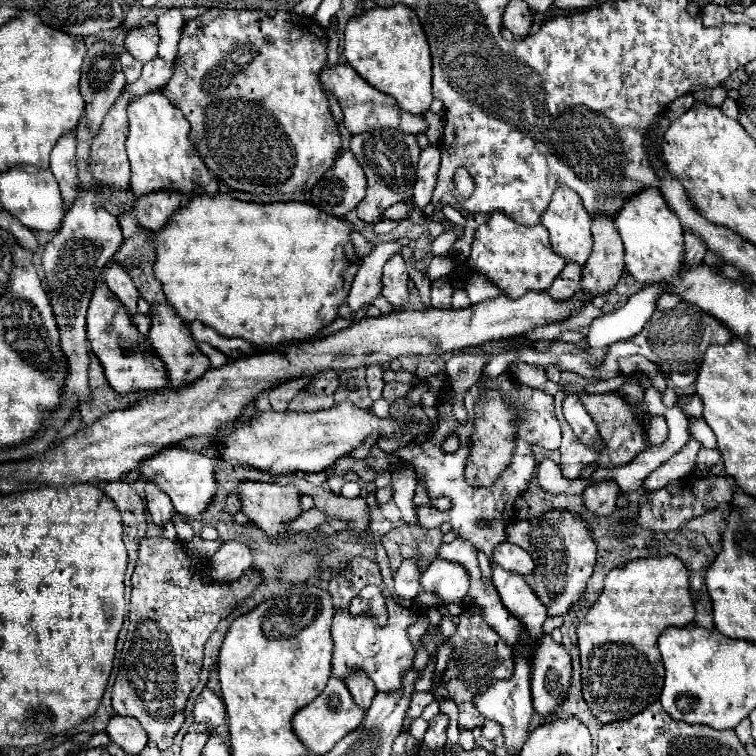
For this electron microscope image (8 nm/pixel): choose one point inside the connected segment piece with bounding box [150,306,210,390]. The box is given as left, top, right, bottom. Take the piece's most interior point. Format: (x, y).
(184, 363)

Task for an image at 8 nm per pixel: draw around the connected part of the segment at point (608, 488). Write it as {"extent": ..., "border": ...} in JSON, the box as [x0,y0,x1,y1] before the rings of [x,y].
{"extent":[582,480,620,516],"border":[[[606,480],[606,482],[600,482],[600,484],[588,486],[584,490],[584,494],[582,494],[582,500],[584,500],[584,506],[592,514],[608,516],[616,508],[616,496],[618,496],[618,492],[620,492],[618,484],[614,480]]]}

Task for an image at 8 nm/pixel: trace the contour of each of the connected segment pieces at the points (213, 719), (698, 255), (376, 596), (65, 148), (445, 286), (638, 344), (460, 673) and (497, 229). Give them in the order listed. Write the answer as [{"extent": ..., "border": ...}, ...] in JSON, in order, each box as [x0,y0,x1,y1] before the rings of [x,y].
[{"extent":[194,688,226,728],"border":[[[204,688],[194,704],[194,724],[204,724],[210,728],[218,728],[226,722],[224,702],[216,692]]]},{"extent":[684,232,706,268],"border":[[[684,232],[684,262],[686,262],[686,268],[694,268],[702,262],[706,254],[706,246],[702,246],[702,242],[698,242],[698,238],[690,232]]]},{"extent":[349,586,388,625],"border":[[[366,586],[352,600],[349,611],[352,616],[365,613],[373,615],[379,625],[385,625],[388,618],[382,592],[375,586]]]},{"extent":[50,130,78,204],"border":[[[76,130],[66,132],[58,138],[58,142],[52,150],[52,158],[50,158],[50,170],[60,184],[64,204],[72,204],[76,198],[76,192],[78,192],[74,152],[76,152]]]},{"extent":[432,278,452,308],"border":[[[440,278],[432,282],[432,306],[434,308],[450,308],[450,296],[452,296],[452,284],[446,278]]]},{"extent":[606,302,734,386],"border":[[[680,302],[676,308],[656,310],[654,318],[650,318],[650,322],[646,324],[646,330],[642,330],[642,334],[638,334],[638,338],[610,346],[606,364],[614,362],[616,358],[622,358],[622,356],[642,354],[648,360],[652,360],[654,364],[658,364],[660,370],[672,380],[674,386],[694,384],[694,378],[698,376],[698,366],[704,358],[706,348],[714,342],[726,344],[726,342],[730,342],[730,338],[734,338],[734,334],[728,332],[728,328],[718,318],[704,312],[696,304]]]},{"extent":[438,606,514,730],"border":[[[472,606],[462,610],[456,632],[448,638],[440,634],[438,642],[440,644],[446,644],[446,642],[454,644],[454,652],[448,658],[448,664],[444,670],[444,684],[446,684],[450,698],[456,702],[456,706],[460,710],[460,728],[474,730],[476,726],[480,726],[484,722],[484,716],[474,706],[474,696],[488,690],[498,680],[512,678],[514,654],[510,648],[506,648],[506,642],[502,642],[502,638],[498,638],[498,634],[494,634],[494,630],[488,630],[486,622],[482,622],[478,610],[474,610]]]},{"extent":[468,210,566,298],"border":[[[498,210],[490,212],[488,220],[476,228],[468,264],[474,272],[490,278],[504,294],[510,294],[512,298],[520,298],[528,290],[548,290],[566,266],[564,258],[554,254],[548,240],[548,230],[542,224],[522,226]]]}]

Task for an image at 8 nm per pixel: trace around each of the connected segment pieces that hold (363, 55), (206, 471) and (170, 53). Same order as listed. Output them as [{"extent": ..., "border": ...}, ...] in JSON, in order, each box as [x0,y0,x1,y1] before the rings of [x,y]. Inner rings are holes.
[{"extent":[344,6,432,114],"border":[[[408,6],[372,8],[352,18],[344,32],[346,62],[376,90],[392,96],[410,114],[424,114],[432,104],[432,58],[418,16]]]},{"extent":[140,446,216,518],"border":[[[168,446],[160,450],[158,454],[146,458],[140,462],[142,476],[156,484],[160,490],[164,490],[178,514],[184,514],[188,518],[196,518],[212,500],[216,494],[216,480],[214,480],[214,462],[206,454],[200,454],[196,450],[184,450],[178,446]]]},{"extent":[156,8,184,62],"border":[[[178,8],[166,10],[164,14],[160,14],[156,26],[158,26],[158,34],[160,34],[158,56],[166,58],[168,62],[174,62],[178,40],[180,40],[182,26],[184,26],[184,18],[182,18],[180,10]]]}]

